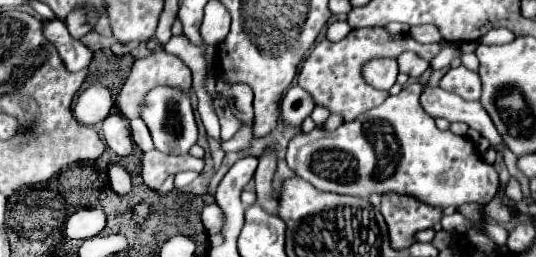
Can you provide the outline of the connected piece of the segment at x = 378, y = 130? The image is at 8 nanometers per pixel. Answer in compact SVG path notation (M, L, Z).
M413 82L407 84L397 96L389 96L381 106L363 112L353 122L341 124L335 132L321 132L315 128L309 134L297 134L287 148L287 164L289 168L299 174L303 180L311 182L315 188L335 194L349 194L367 198L371 192L385 194L385 192L399 192L399 194L411 194L419 200L433 204L433 206L461 206L465 202L477 202L477 204L489 204L495 196L495 184L497 172L493 166L485 164L477 146L465 136L457 136L451 130L439 130L433 122L433 118L421 108L421 92L423 84Z

